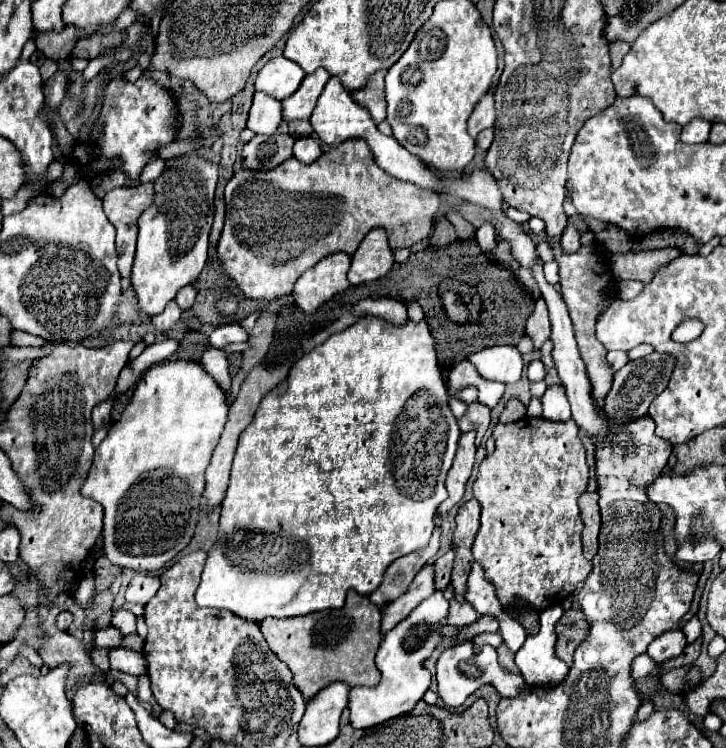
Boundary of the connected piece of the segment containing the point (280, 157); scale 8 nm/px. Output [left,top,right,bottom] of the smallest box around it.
[243,134,293,170]

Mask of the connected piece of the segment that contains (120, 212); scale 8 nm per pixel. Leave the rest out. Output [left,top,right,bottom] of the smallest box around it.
[103,182,153,278]

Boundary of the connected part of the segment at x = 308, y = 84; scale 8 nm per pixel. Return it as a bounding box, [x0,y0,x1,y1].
[281,68,331,120]

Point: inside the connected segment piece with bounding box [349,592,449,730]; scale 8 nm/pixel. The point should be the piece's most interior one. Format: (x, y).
(404, 679)

